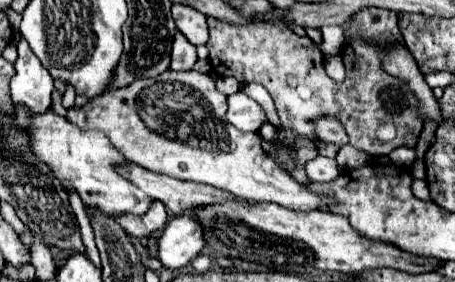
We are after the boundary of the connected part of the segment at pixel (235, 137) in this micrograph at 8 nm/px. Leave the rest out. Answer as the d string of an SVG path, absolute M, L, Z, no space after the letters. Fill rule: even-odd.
M165 70L155 78L135 80L127 88L101 94L99 98L93 98L85 106L71 106L67 108L67 118L71 124L79 128L103 132L113 142L113 146L125 156L127 162L145 166L147 170L167 174L179 180L209 184L219 190L227 190L243 200L275 202L293 210L321 210L327 206L329 198L313 194L307 186L299 186L263 152L259 136L253 132L241 132L235 126L231 126L225 118L225 112L227 112L227 96L215 88L215 80L211 76L195 70L187 72ZM145 120L157 120L157 132L149 128Z

